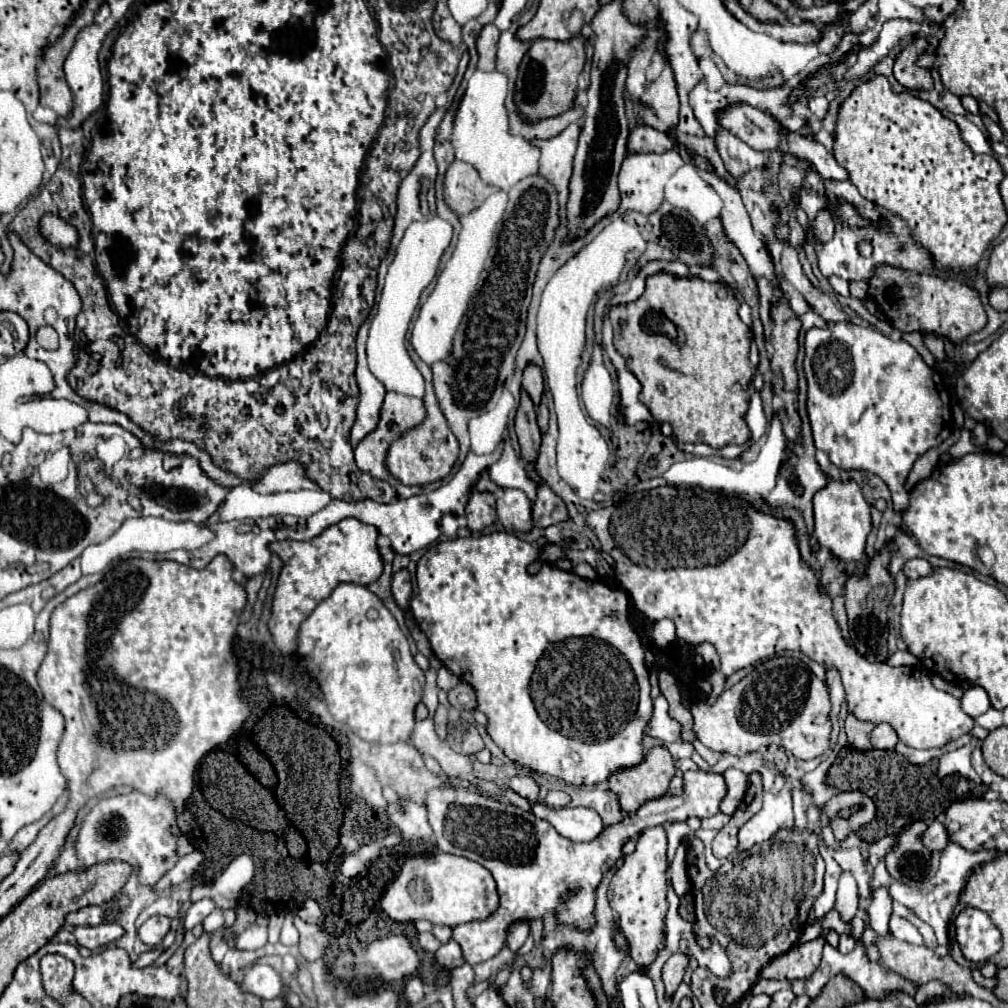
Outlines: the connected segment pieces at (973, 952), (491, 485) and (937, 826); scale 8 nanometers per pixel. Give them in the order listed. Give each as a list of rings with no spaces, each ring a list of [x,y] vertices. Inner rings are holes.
[[[965,908],[957,916],[955,926],[957,926],[957,942],[967,960],[983,962],[999,952],[1001,934],[985,912],[977,908]]]
[[[483,472],[481,476],[479,476],[479,480],[477,480],[477,484],[475,484],[475,490],[479,490],[479,492],[497,492],[497,484],[495,482],[491,482],[489,480],[489,476],[487,476],[487,472]]]
[[[935,820],[935,822],[927,828],[927,832],[925,832],[925,836],[923,836],[923,844],[925,844],[931,852],[943,852],[943,846],[947,846],[947,842],[949,842],[949,838],[947,838],[947,832],[945,832],[943,824],[941,824],[939,820]]]

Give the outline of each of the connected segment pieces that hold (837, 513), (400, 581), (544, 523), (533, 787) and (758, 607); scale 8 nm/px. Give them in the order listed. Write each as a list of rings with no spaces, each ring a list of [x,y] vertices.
[[[831,480],[823,490],[813,498],[815,506],[815,546],[827,548],[839,562],[859,562],[865,558],[865,540],[871,532],[871,506],[861,494],[861,488],[855,482],[837,482]]]
[[[399,570],[397,574],[393,574],[391,594],[393,594],[397,606],[403,612],[409,612],[409,600],[411,600],[411,594],[413,594],[413,586],[411,586],[411,576],[409,576],[407,570]]]
[[[539,486],[537,502],[533,504],[533,524],[547,528],[563,520],[567,520],[567,508],[563,500],[549,486]]]
[[[513,776],[511,782],[509,782],[509,788],[511,788],[513,792],[517,792],[519,796],[527,798],[531,804],[537,802],[539,786],[537,786],[537,782],[535,782],[533,778],[529,778],[529,776]]]
[[[603,508],[589,512],[587,526],[597,534],[601,542],[601,550],[609,552],[617,566],[617,580],[625,588],[625,592],[631,596],[635,608],[649,620],[659,622],[663,618],[669,618],[675,622],[677,638],[689,646],[697,646],[701,642],[709,642],[715,646],[719,658],[721,658],[721,672],[725,676],[731,676],[735,670],[751,666],[763,658],[777,656],[777,652],[787,650],[799,650],[807,654],[811,660],[823,664],[825,668],[835,666],[841,672],[841,680],[847,692],[847,706],[849,712],[855,714],[859,720],[867,720],[873,724],[887,722],[897,732],[899,740],[911,748],[941,748],[951,740],[959,740],[961,736],[969,734],[975,726],[975,720],[967,716],[961,710],[961,702],[943,692],[937,690],[929,676],[919,672],[917,668],[901,666],[893,668],[887,662],[881,664],[869,664],[861,654],[857,654],[853,648],[849,648],[841,636],[841,628],[833,618],[833,606],[827,594],[815,584],[815,572],[801,560],[795,532],[791,522],[773,518],[771,514],[763,514],[757,510],[751,510],[751,534],[747,534],[747,542],[743,544],[743,550],[737,550],[731,558],[723,560],[719,566],[705,566],[705,568],[647,568],[647,566],[635,566],[619,546],[615,546],[615,540],[611,538],[611,514],[615,510]]]

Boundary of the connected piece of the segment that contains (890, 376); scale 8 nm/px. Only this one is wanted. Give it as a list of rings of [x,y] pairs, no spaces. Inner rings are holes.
[[[839,322],[835,324],[833,328],[827,326],[827,328],[811,328],[807,332],[807,338],[805,338],[805,376],[807,376],[807,384],[809,384],[809,398],[807,398],[807,412],[809,412],[809,422],[811,422],[811,430],[813,430],[813,438],[815,438],[815,446],[819,450],[823,450],[831,462],[841,468],[841,470],[865,470],[865,472],[873,472],[877,474],[891,490],[891,498],[893,502],[893,510],[897,514],[901,514],[903,510],[907,510],[907,502],[909,502],[909,492],[905,490],[905,480],[913,468],[913,462],[923,456],[929,448],[937,448],[953,430],[953,416],[951,416],[951,404],[949,404],[949,388],[947,384],[943,384],[943,378],[939,372],[935,372],[933,368],[929,368],[923,358],[919,356],[919,352],[909,344],[905,342],[903,338],[901,340],[893,340],[885,334],[881,334],[879,330],[875,328],[861,328],[861,326],[853,326],[849,322]],[[863,416],[867,418],[865,424],[871,424],[873,418],[877,416],[877,424],[875,426],[865,426],[863,424]]]

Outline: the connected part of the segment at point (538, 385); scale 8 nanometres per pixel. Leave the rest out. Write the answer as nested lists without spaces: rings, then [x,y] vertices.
[[[529,364],[523,372],[523,388],[529,392],[531,400],[535,402],[535,406],[539,404],[541,400],[541,394],[543,394],[543,372],[537,364]]]

